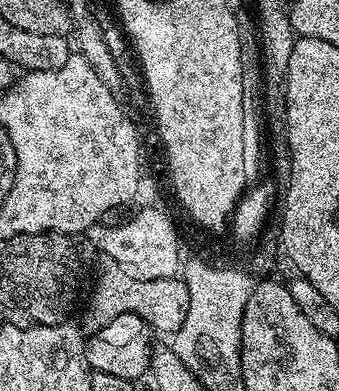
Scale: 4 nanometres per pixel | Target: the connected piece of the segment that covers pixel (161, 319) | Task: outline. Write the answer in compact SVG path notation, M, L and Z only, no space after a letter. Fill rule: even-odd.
M100 255L100 268L96 271L96 280L92 283L92 296L88 299L88 308L84 316L78 320L81 332L95 333L102 330L114 317L131 315L137 319L144 319L150 324L153 332L169 331L175 333L182 325L182 321L189 312L189 290L183 278L174 279L139 279L131 275L118 261Z

